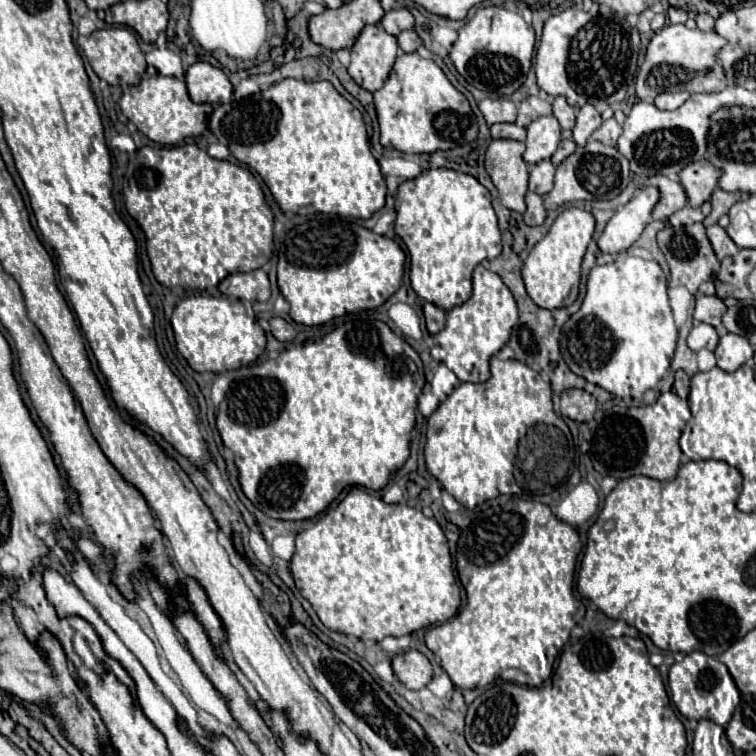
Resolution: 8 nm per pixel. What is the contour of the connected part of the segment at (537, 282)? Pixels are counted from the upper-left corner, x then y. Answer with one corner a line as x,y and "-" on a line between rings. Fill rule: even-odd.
569,207
555,219
549,233
531,249
531,253
523,263
521,273
523,273
527,293
535,305
543,309
557,309
575,301
573,297
581,281
583,255
587,251
593,231
595,231
593,215
585,209

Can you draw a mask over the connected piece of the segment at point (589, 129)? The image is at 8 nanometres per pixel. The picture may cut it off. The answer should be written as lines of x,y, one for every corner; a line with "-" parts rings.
585,105
579,109
577,113
577,123
573,127
573,141
577,143
577,147
583,147
587,143
587,139
591,137
591,133
601,125
601,115
593,105

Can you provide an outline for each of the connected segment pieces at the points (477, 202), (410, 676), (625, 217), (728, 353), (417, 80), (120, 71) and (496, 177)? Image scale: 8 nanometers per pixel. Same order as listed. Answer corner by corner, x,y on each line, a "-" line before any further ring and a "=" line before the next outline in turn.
429,169
417,179
403,181
397,191
397,221
395,233
405,241
411,255
411,287
413,291
449,311
471,297
471,273
483,259
495,259
501,253
501,231
497,227
497,215
491,205
489,191
473,177
453,169
=
415,649
393,657
393,671
397,679
409,689
423,689
433,677
433,667
429,659
=
645,187
627,205
619,207
597,241
599,249
603,253
619,253
629,249
639,239
645,225
651,221
651,211
659,197
661,193
657,187
=
727,333
725,337
719,339
715,357
717,357
717,367
721,367
727,373
733,373
753,357
753,345
741,335
=
417,53
399,55
389,79
373,95
383,147
409,155
433,153
473,143
479,135
477,117
471,111
467,97
451,85
435,61
423,59
=
119,27
99,29
99,31
93,31
91,35
79,35
77,43
83,55
87,57
91,69
97,73
97,77
105,79
109,85
121,85
121,83
135,85
145,73
145,55
139,49
137,37
127,29
119,29
=
495,139
485,153
485,169
499,191
501,203
517,213
525,211
525,193
529,171
523,161
525,143

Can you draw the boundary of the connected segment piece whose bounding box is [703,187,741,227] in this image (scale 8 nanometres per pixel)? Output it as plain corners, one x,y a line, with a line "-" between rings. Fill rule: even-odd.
717,187
717,189
713,191
713,195
711,195
713,211
711,211
709,217
705,217
703,225
705,225
705,227
709,227
709,225
717,225
719,217
725,215
725,213
731,209
731,205
735,205
739,199
741,199
741,193
729,193
729,191
723,191
723,189

